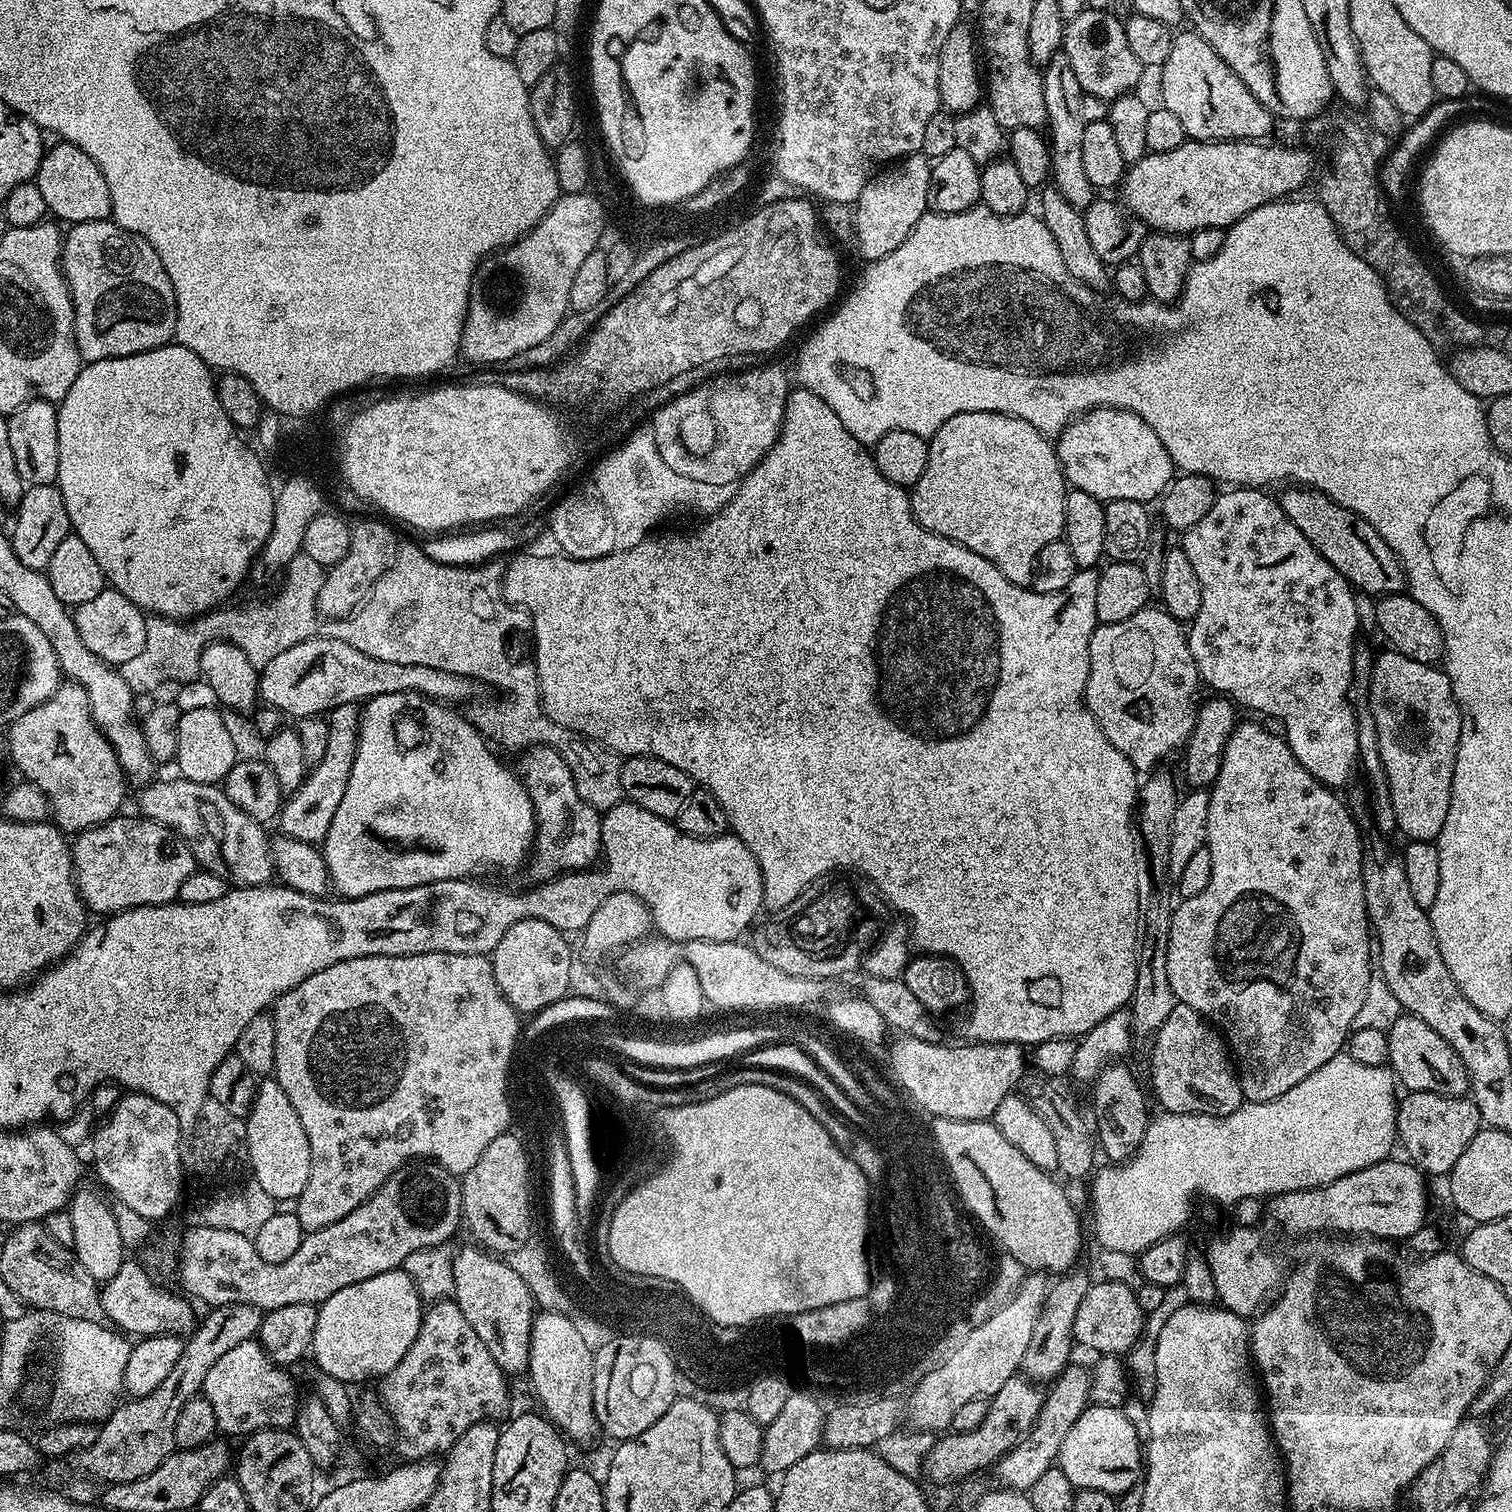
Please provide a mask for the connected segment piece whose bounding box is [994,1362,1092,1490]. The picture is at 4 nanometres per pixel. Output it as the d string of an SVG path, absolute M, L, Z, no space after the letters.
M1069 1363L1061 1376L1056 1377L1051 1385L1052 1393L1049 1391L1044 1397L1044 1405L1040 1411L1040 1416L1036 1420L1036 1425L1014 1446L1005 1456L997 1460L994 1465L994 1472L1000 1475L999 1483L1013 1490L1031 1490L1034 1482L1046 1474L1057 1463L1060 1455L1060 1447L1066 1439L1066 1434L1070 1434L1070 1426L1078 1422L1078 1418L1088 1407L1091 1396L1090 1386L1092 1385L1092 1373L1086 1367Z

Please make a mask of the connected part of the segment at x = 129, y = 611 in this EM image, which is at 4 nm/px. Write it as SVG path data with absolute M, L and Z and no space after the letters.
M111 586L105 587L98 598L90 598L90 602L75 605L72 621L78 628L78 635L86 645L86 650L90 650L90 654L102 658L107 664L119 666L131 662L146 646L148 616L144 609L130 602L130 598Z

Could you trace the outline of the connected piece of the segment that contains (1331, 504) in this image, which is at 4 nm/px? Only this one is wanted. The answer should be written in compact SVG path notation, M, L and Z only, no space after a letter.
M1288 486L1281 492L1284 493L1279 493L1278 499L1286 518L1290 518L1290 522L1294 522L1306 538L1310 538L1310 546L1314 546L1314 550L1318 550L1318 554L1322 554L1322 558L1326 558L1326 562L1330 562L1330 566L1334 566L1334 570L1338 570L1338 574L1342 574L1353 589L1361 593L1364 591L1371 598L1405 591L1404 567L1400 565L1394 550L1386 546L1382 534L1378 534L1366 518L1354 515L1314 488Z

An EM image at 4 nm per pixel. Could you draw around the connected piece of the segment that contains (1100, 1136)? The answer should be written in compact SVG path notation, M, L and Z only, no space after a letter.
M1117 1062L1102 1070L1102 1074L1093 1081L1094 1090L1094 1128L1101 1153L1109 1159L1109 1163L1125 1163L1136 1153L1145 1137L1146 1126L1150 1119L1148 1104L1144 1092L1126 1066L1127 1063Z

